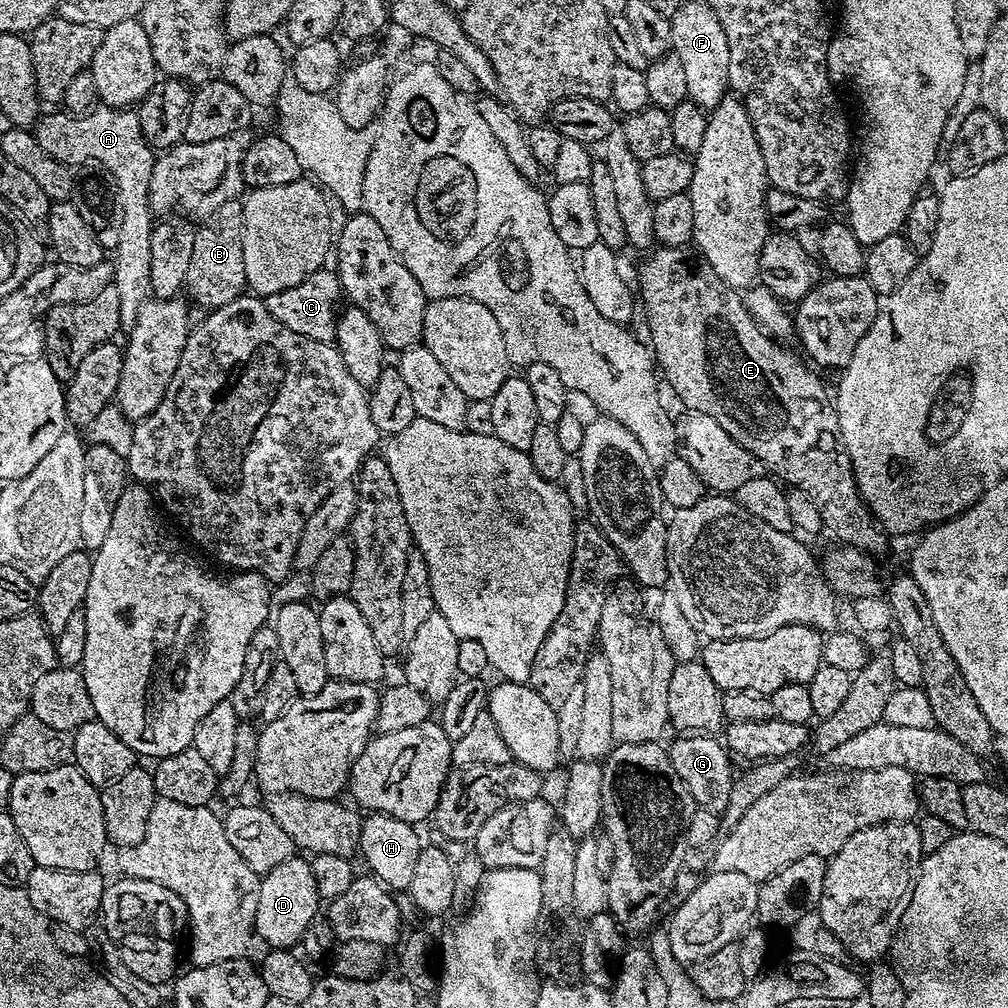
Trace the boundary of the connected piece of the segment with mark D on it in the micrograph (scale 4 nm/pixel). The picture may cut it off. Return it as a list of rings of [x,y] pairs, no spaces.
[[[294,854],[282,866],[274,866],[274,870],[263,873],[258,890],[258,910],[256,911],[255,935],[268,943],[269,949],[282,948],[292,950],[303,941],[306,926],[310,926],[312,919],[321,911],[322,901],[318,894],[318,885],[314,883],[314,870],[311,863],[303,855]]]

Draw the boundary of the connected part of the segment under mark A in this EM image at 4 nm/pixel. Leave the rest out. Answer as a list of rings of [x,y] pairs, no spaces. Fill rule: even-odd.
[[[97,106],[83,114],[69,114],[64,110],[52,110],[49,112],[52,112],[49,114],[49,116],[44,114],[39,117],[38,123],[34,128],[34,135],[36,141],[38,142],[38,146],[42,146],[42,150],[46,150],[46,154],[50,154],[56,160],[64,161],[64,163],[69,166],[77,166],[76,164],[101,164],[101,166],[104,167],[101,169],[103,169],[107,175],[112,176],[114,178],[114,182],[118,182],[118,190],[122,190],[122,235],[118,237],[118,246],[114,250],[116,260],[114,259],[112,283],[116,285],[116,289],[118,290],[120,327],[124,330],[130,330],[138,322],[138,314],[142,310],[142,306],[152,296],[152,287],[150,286],[150,242],[154,227],[154,213],[152,211],[152,207],[150,206],[150,178],[152,177],[152,171],[154,170],[154,166],[157,162],[157,157],[154,155],[154,148],[149,144],[147,138],[143,136],[142,126],[140,125],[140,120],[137,113],[127,108],[105,108],[103,106]]]

